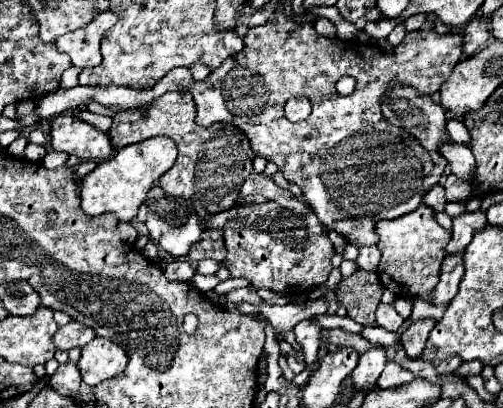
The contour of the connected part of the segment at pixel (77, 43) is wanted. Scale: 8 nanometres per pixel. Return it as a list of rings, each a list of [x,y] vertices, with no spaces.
[[[93,19],[93,21],[101,21],[101,27],[87,25],[87,27],[73,31],[73,33],[67,33],[55,41],[59,51],[67,53],[71,57],[72,65],[81,67],[81,69],[95,67],[101,63],[99,41],[101,41],[101,35],[109,27],[103,27],[103,19]]]

